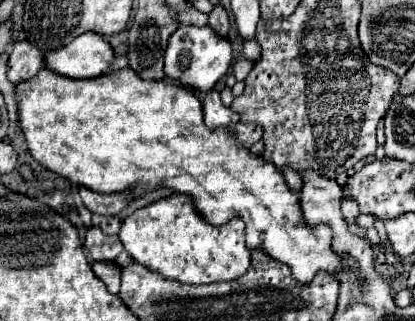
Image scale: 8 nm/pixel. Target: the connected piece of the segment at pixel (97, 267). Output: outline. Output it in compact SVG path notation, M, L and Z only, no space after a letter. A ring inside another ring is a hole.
M93 263L93 271L105 283L109 293L113 293L113 295L119 293L121 275L119 275L119 267L115 263Z

